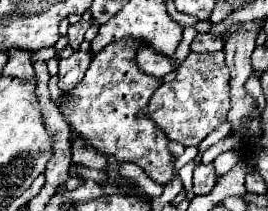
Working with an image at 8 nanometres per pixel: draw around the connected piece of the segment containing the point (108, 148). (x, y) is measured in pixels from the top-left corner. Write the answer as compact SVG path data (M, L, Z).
M119 39L107 45L101 53L95 53L91 65L83 77L61 103L65 121L87 139L103 155L113 155L119 161L137 163L153 181L165 185L173 177L173 157L167 151L165 133L149 121L139 117L139 111L149 105L149 97L161 85L161 79L145 75L135 65L135 51L143 45L139 39Z

